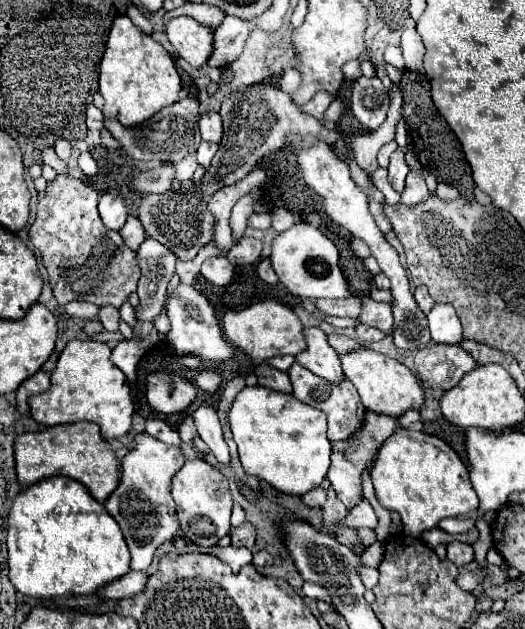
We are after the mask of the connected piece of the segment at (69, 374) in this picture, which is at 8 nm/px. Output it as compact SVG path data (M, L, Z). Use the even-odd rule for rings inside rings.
M95 339L69 341L61 351L55 371L51 373L51 387L43 395L29 399L31 417L45 427L91 421L101 429L103 439L117 439L131 427L131 415L135 411L129 385L119 367L109 361L111 349Z

